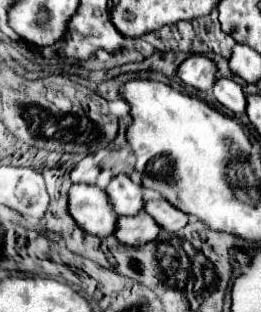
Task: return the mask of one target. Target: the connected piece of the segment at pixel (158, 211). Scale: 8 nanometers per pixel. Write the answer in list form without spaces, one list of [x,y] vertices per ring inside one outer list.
[[[156,197],[156,199],[148,199],[144,203],[144,211],[148,215],[154,217],[154,221],[164,229],[164,231],[180,231],[182,227],[186,227],[188,223],[188,215],[178,211],[174,205],[170,205],[164,197]]]

